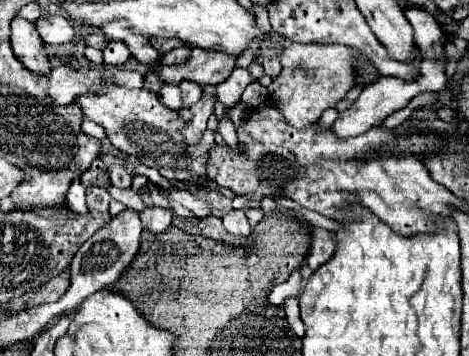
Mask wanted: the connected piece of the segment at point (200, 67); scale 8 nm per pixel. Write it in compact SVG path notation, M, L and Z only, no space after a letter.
M193 46L191 58L187 64L175 64L175 66L161 66L161 74L147 74L145 86L153 84L153 90L157 92L161 86L161 78L169 78L171 82L181 80L193 80L197 84L219 84L223 82L235 68L237 56L229 56L225 52L213 52Z

